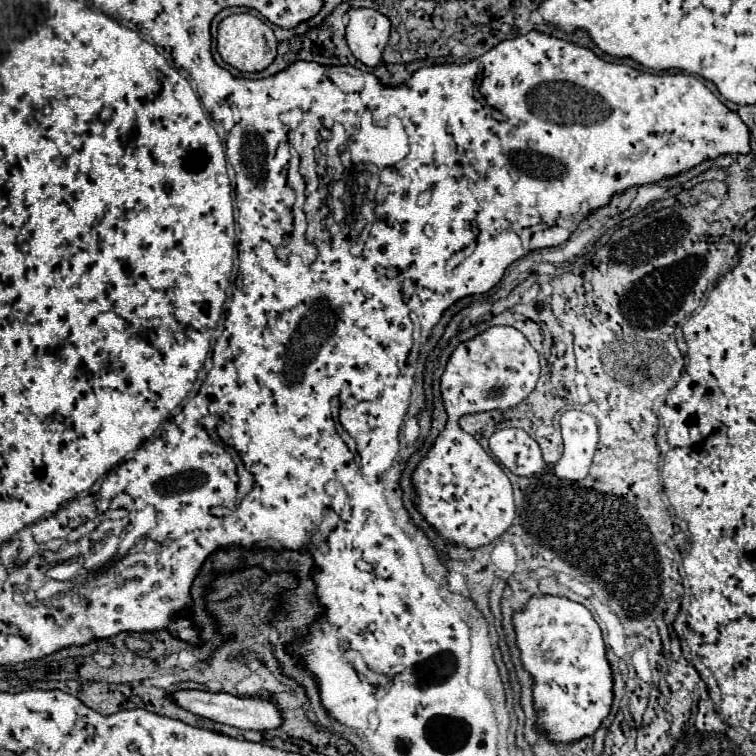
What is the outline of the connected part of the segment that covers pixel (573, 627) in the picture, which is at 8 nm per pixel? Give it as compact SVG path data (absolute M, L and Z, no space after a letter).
M537 596L525 612L513 616L517 646L525 670L535 678L533 698L539 710L537 728L555 742L575 742L591 736L609 714L613 700L611 668L605 658L605 644L591 612L567 598Z

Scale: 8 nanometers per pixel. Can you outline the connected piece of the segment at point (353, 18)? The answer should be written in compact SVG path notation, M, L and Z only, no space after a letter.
M353 8L349 10L347 44L357 60L375 68L381 64L381 52L389 38L389 20L377 10Z

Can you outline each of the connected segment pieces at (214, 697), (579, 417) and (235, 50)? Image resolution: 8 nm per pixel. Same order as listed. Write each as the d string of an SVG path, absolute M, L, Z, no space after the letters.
M177 690L171 694L173 702L181 706L183 710L209 718L219 724L229 724L241 730L275 730L279 724L283 724L283 714L277 708L277 702L271 698L259 698L259 696L233 696L227 692L207 692L207 690Z
M567 410L560 418L564 452L555 466L555 474L563 480L581 480L587 476L599 442L595 420L581 410Z
M233 14L229 18L225 18L219 24L219 36L217 36L217 50L221 54L221 58L237 68L239 72L261 72L265 70L269 64L273 64L275 56L277 56L277 38L273 34L273 30L259 20L257 16L251 14Z

